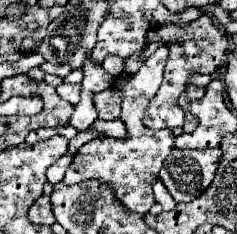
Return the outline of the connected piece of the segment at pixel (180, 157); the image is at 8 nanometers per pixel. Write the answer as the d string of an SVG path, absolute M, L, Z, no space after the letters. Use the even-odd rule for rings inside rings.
M219 147L205 151L173 149L171 157L167 157L163 169L159 171L159 179L177 203L189 203L199 197L213 181L219 157Z

